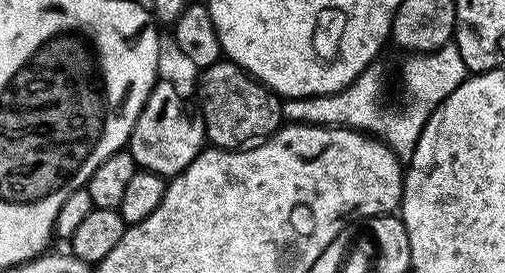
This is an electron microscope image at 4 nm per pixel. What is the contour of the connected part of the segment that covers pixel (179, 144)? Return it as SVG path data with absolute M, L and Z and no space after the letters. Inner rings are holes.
M162 79L155 84L136 119L130 133L128 151L134 156L139 169L147 169L161 177L173 179L190 166L192 159L198 157L205 141L206 125L202 121L201 112L190 113L181 91L172 82Z

